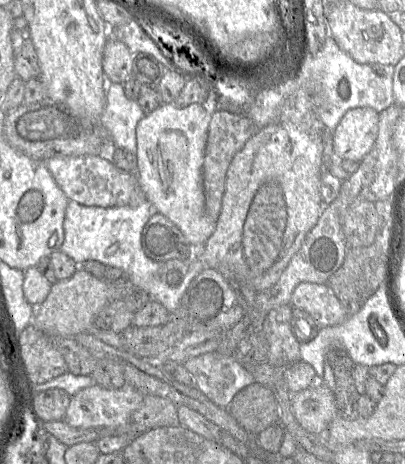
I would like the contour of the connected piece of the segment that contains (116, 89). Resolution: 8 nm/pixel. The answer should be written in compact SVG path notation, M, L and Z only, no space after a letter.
M111 81L100 121L109 132L113 145L136 154L136 127L144 116L145 113L137 101L126 97L123 84Z

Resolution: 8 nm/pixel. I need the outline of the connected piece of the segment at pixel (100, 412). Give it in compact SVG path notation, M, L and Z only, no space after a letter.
M95 384L78 391L71 397L63 420L79 429L122 426L129 422L132 413L142 405L143 399L144 394L129 384L113 390Z

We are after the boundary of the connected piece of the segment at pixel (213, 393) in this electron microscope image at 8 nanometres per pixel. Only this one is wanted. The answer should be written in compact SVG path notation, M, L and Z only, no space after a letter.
M216 351L192 357L183 365L192 375L194 385L224 409L237 392L255 382L252 374L234 356L224 356Z

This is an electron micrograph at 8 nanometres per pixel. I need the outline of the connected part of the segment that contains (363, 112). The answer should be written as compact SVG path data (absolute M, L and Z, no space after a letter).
M370 107L349 109L333 132L333 148L342 159L360 162L373 148L379 113Z

